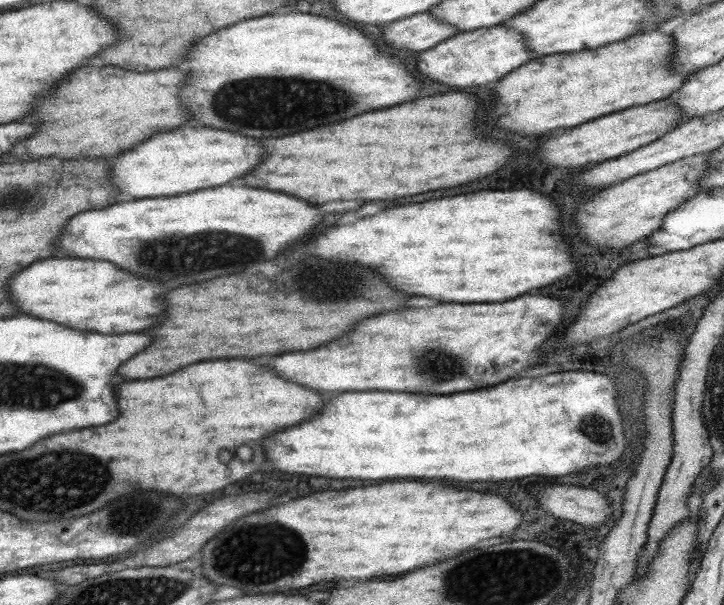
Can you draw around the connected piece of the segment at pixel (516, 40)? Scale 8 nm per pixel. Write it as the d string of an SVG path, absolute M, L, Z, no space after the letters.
M503 25L478 29L471 32L458 32L451 38L445 38L427 50L419 52L416 56L417 68L423 72L423 76L437 80L445 86L479 86L497 82L521 64L525 64L534 58L535 54L527 51L521 33L508 30Z

